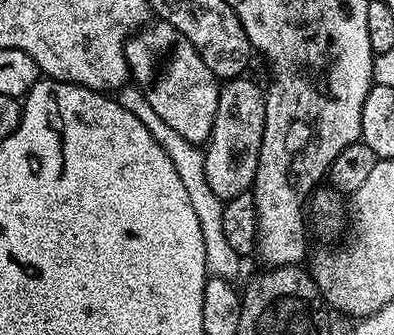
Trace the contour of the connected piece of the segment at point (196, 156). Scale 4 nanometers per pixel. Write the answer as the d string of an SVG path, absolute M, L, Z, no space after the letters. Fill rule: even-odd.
M126 85L118 91L115 98L123 106L123 109L127 109L129 113L133 113L135 117L139 118L139 121L151 133L151 137L155 138L167 157L171 158L171 163L187 191L187 199L191 202L191 209L194 210L195 217L199 220L199 227L203 236L206 274L212 278L225 279L225 271L229 271L229 280L236 280L240 276L243 261L241 256L235 253L235 249L228 244L227 237L224 236L222 211L224 202L217 198L211 190L211 185L207 182L204 150L198 144L187 141L171 125L168 125L167 121L164 121L163 117L159 116L159 113L156 113L155 109L152 108L151 103L147 101L146 95L139 87ZM213 267L217 267L217 271L213 272Z

